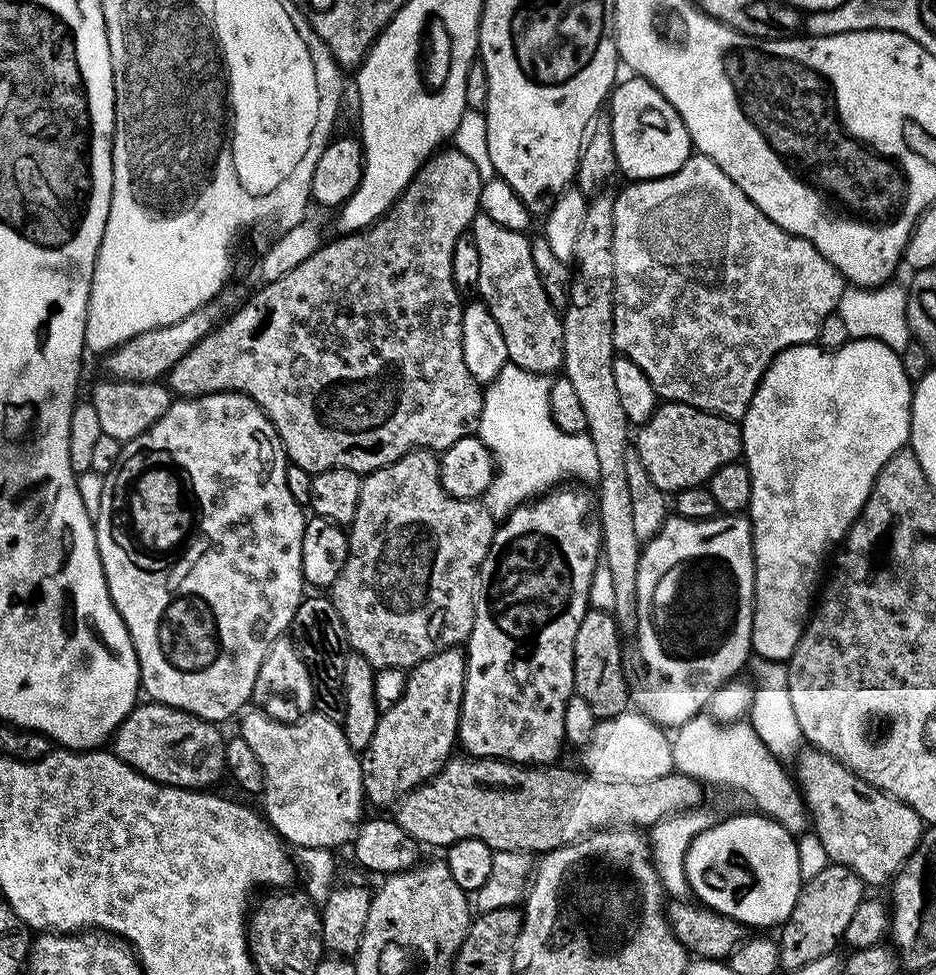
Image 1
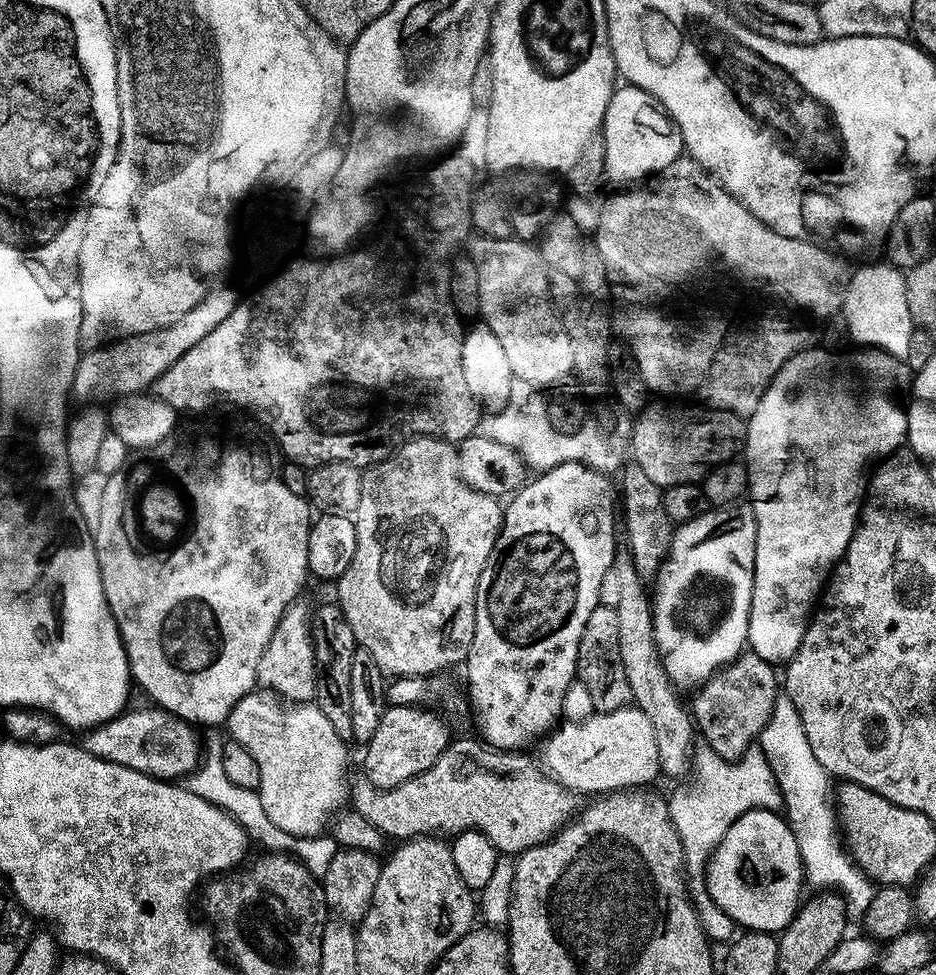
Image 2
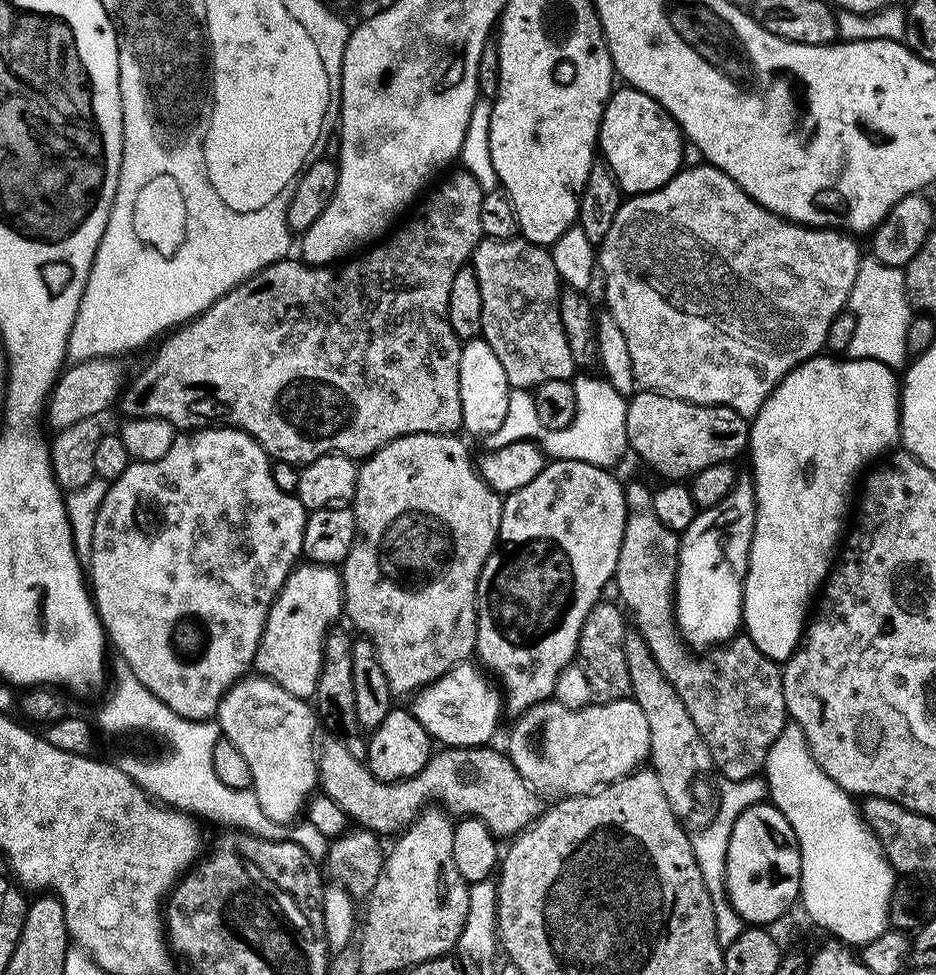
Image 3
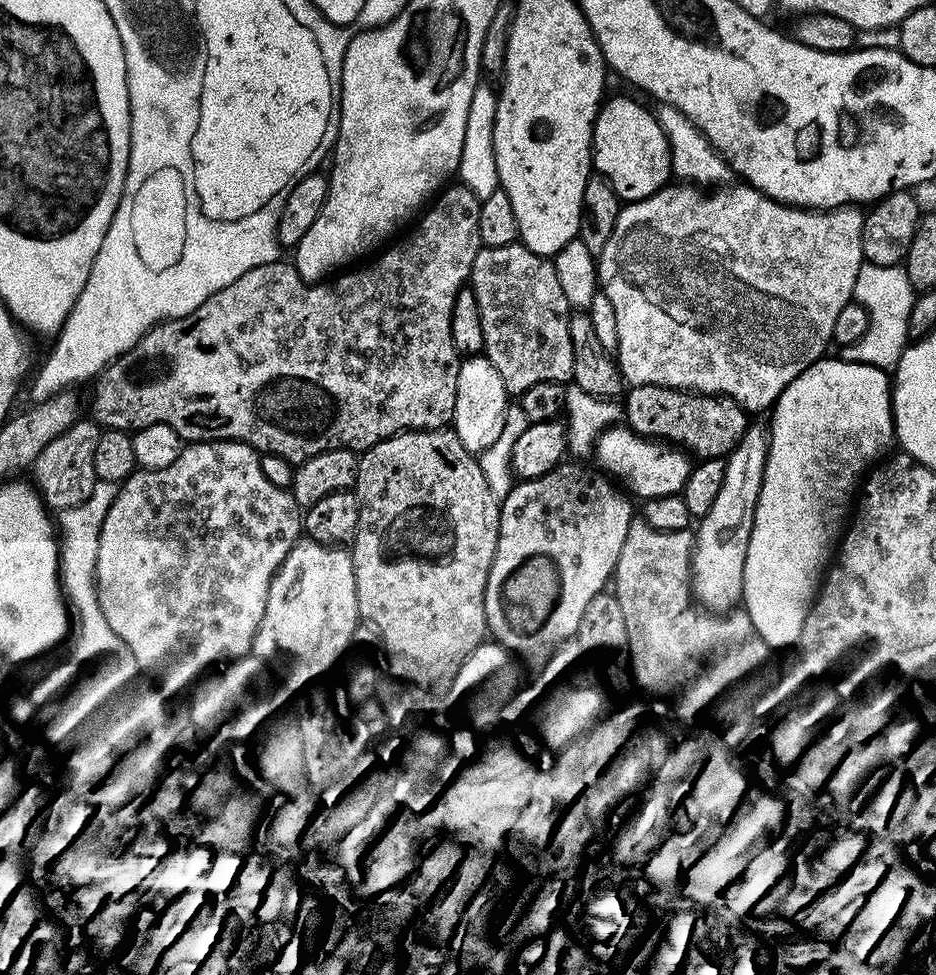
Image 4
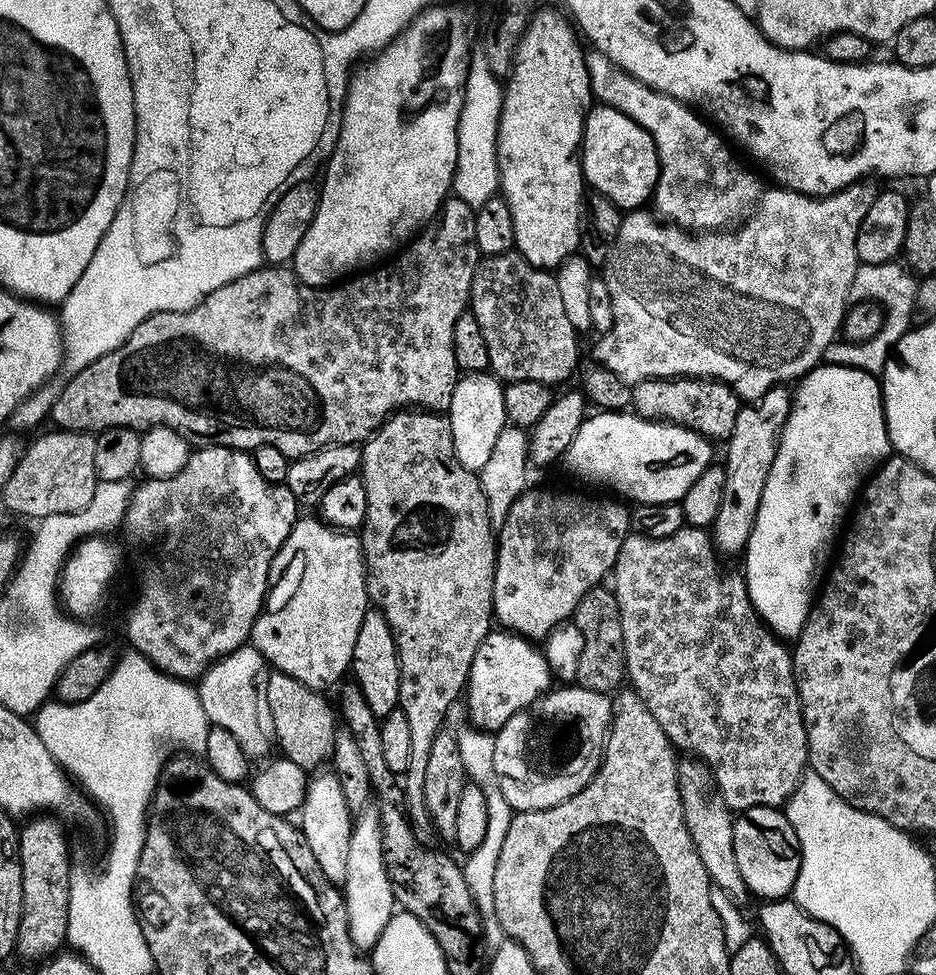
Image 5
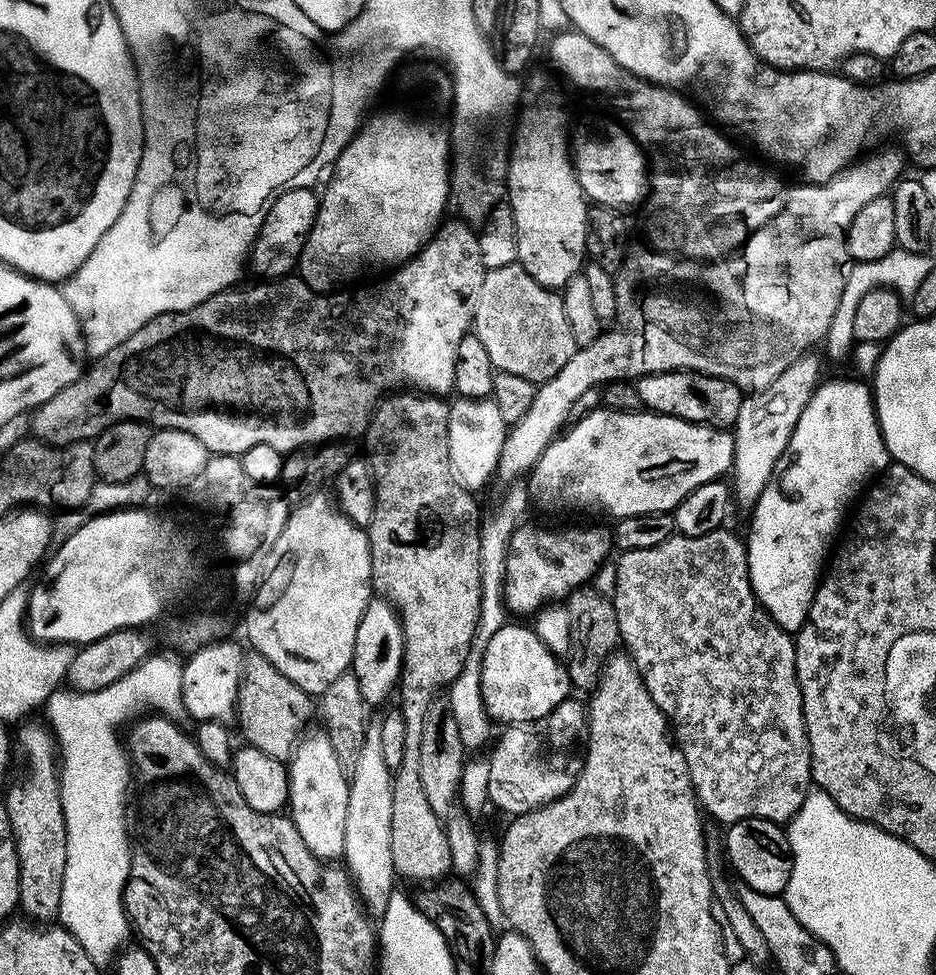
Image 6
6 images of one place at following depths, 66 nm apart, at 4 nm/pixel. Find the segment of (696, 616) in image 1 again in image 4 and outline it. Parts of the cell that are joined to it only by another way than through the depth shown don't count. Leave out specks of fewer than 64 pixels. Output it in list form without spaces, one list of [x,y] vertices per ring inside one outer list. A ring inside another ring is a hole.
[[[749,426],[738,446],[726,457],[726,478],[714,506],[699,517],[700,529],[695,529],[692,545],[692,594],[709,613],[720,614],[731,609],[744,595],[746,550],[750,546],[758,498],[762,494],[767,457],[768,428]]]

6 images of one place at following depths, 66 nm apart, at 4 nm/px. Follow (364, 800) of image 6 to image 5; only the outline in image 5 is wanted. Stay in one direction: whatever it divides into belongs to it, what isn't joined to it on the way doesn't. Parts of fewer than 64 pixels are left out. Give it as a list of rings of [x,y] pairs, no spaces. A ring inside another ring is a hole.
[[[368,806],[355,817],[350,834],[350,854],[346,854],[346,878],[342,895],[348,915],[348,933],[357,950],[371,950],[382,930],[397,911],[396,893],[383,862],[379,814]]]

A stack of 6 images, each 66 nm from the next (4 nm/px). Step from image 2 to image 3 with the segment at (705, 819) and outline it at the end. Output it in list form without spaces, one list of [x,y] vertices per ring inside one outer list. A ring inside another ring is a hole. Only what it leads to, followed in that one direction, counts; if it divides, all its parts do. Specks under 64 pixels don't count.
[[[755,776],[750,779],[738,781],[723,781],[720,788],[720,804],[716,816],[709,822],[704,830],[691,835],[692,849],[695,861],[702,871],[703,884],[711,896],[714,906],[715,932],[720,947],[727,949],[738,939],[744,929],[744,921],[733,910],[727,899],[725,890],[725,856],[729,848],[730,834],[733,833],[733,823],[744,813],[750,805],[759,804],[767,797],[767,781],[763,777]]]

